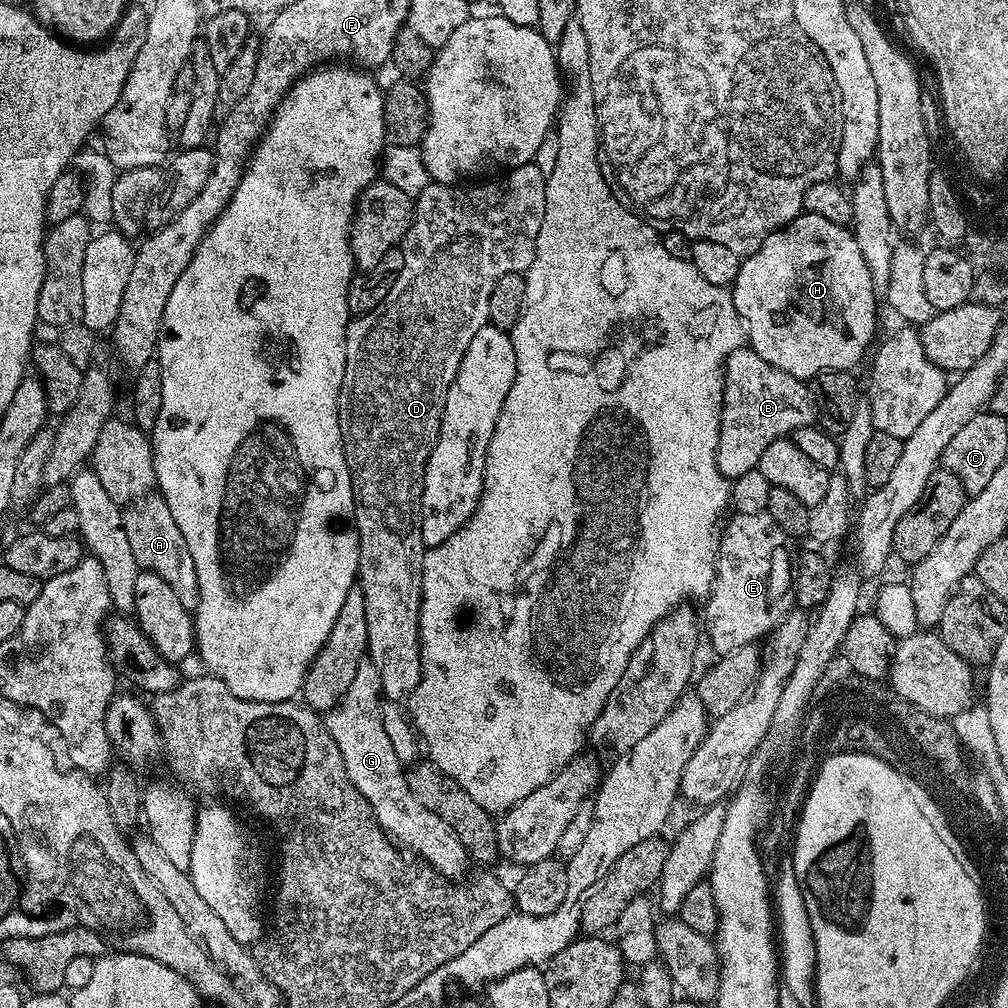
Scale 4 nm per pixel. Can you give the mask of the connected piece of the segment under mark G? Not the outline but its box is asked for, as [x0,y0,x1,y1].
[322,658,466,878]

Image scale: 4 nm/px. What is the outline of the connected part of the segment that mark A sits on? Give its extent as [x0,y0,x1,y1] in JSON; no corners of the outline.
[123,494,198,612]

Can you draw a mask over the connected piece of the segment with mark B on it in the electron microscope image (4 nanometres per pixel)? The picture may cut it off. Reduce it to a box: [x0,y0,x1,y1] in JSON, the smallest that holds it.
[716,346,816,481]

